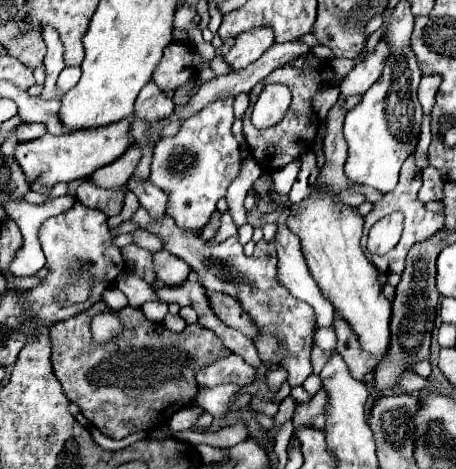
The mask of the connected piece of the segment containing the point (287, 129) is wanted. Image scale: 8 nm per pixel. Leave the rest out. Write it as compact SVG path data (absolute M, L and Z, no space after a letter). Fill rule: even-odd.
M314 53L302 55L296 61L274 69L266 79L262 79L262 87L270 85L270 83L284 83L292 91L292 105L290 105L290 109L286 111L284 119L278 125L270 127L270 129L262 129L262 131L252 127L252 123L250 123L250 113L252 113L252 107L254 107L256 93L260 91L260 85L256 85L250 91L252 101L250 101L250 107L244 113L244 137L248 141L248 147L254 155L254 159L258 159L256 163L264 171L276 171L276 169L284 167L284 165L292 163L294 159L298 159L302 155L302 151L308 151L312 147L312 143L318 135L318 125L320 125L320 119L318 119L318 115L314 111L314 105L312 105L312 97L326 87L334 87L336 85L334 79L336 79L336 73L330 67L330 61L324 61L324 59L316 57ZM298 71L302 71L302 73L298 73Z

